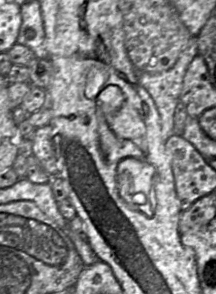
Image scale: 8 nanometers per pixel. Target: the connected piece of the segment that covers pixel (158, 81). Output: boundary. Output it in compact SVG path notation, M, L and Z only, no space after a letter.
M192 37L169 70L161 73L138 73L139 85L147 90L157 107L164 141L174 134L174 113L180 101L183 78L188 65L197 55L197 37Z

